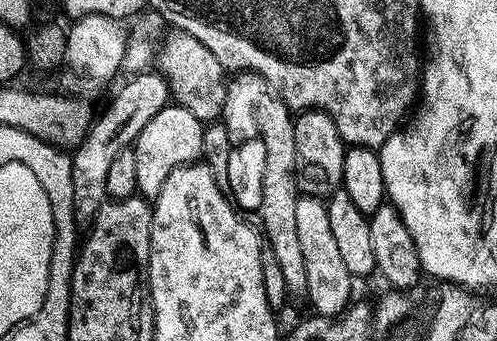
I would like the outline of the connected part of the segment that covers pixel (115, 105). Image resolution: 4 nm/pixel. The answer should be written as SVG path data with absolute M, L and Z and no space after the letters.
M157 71L133 74L118 89L118 94L106 105L106 110L93 118L90 129L78 145L73 146L72 163L72 203L74 219L79 226L86 227L93 222L100 207L108 200L108 170L112 159L120 155L124 148L133 146L135 139L148 127L148 119L156 115L171 100L170 88L165 77Z

